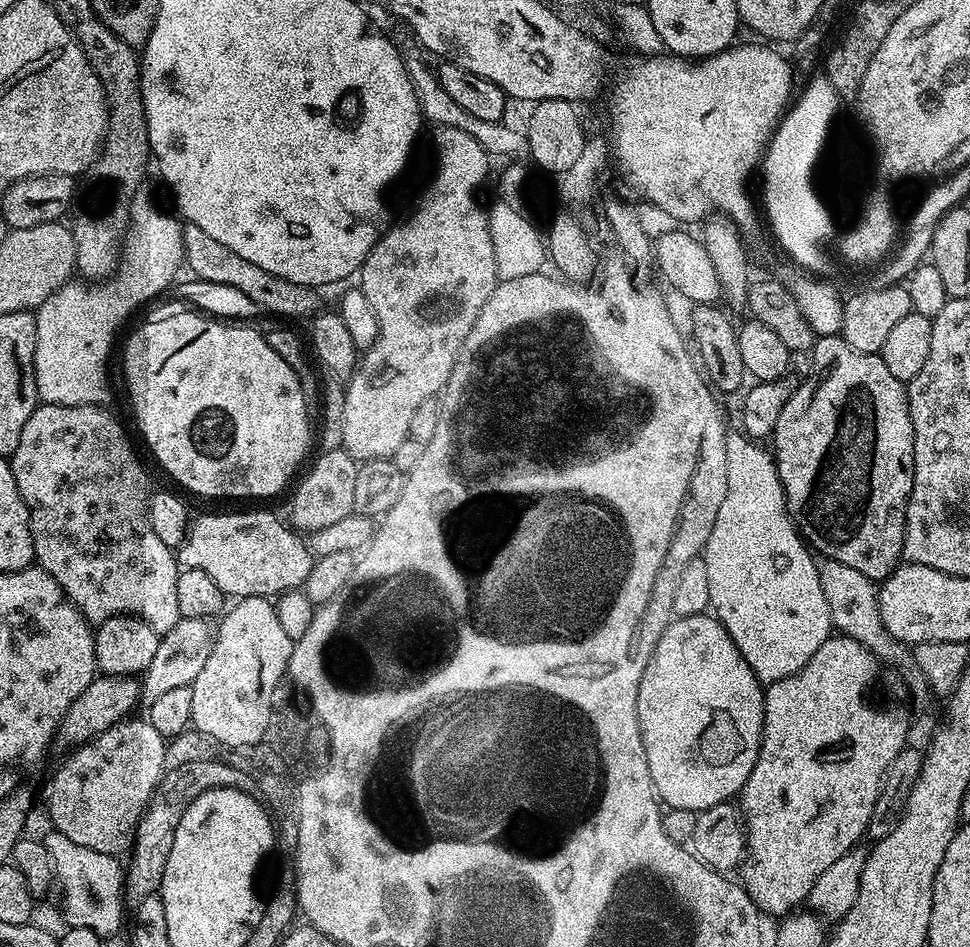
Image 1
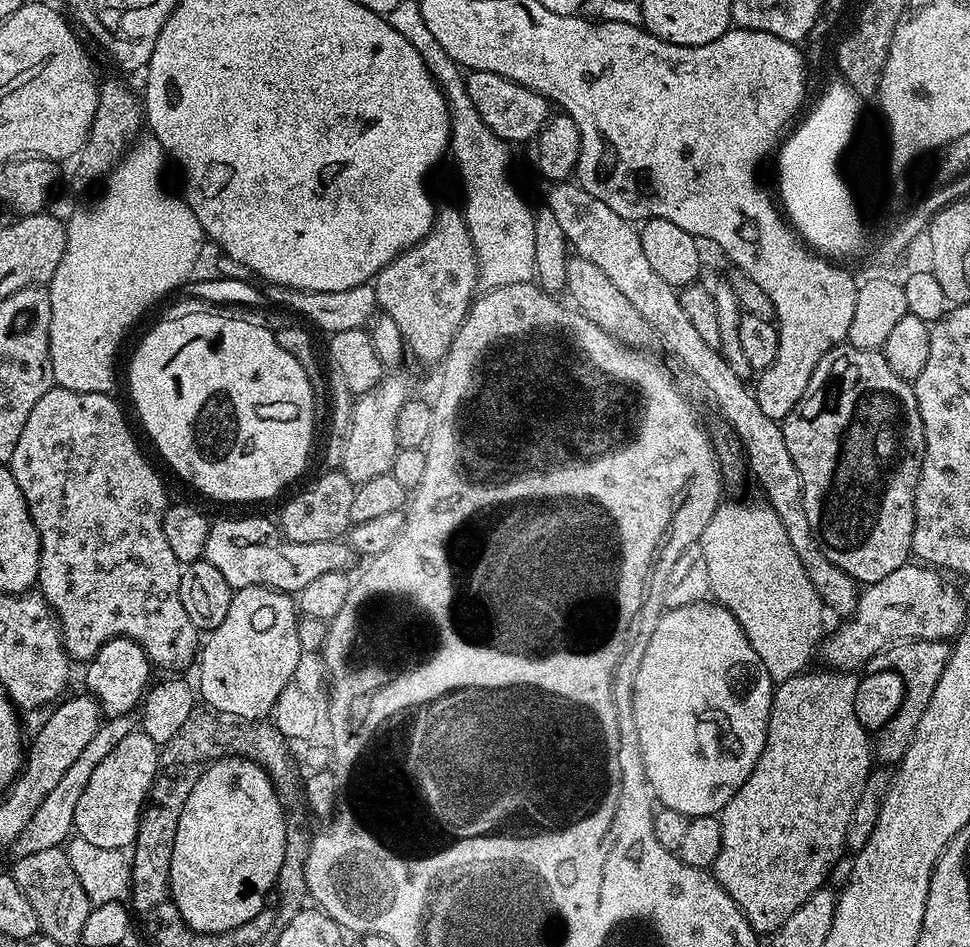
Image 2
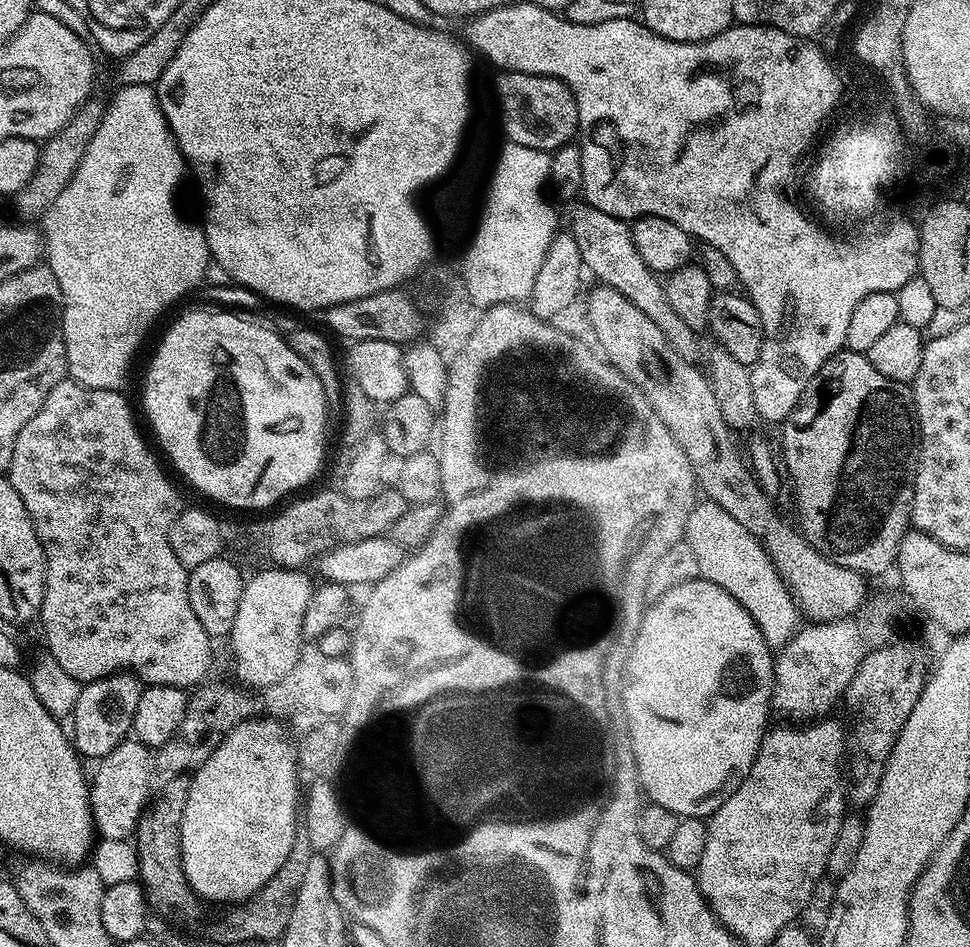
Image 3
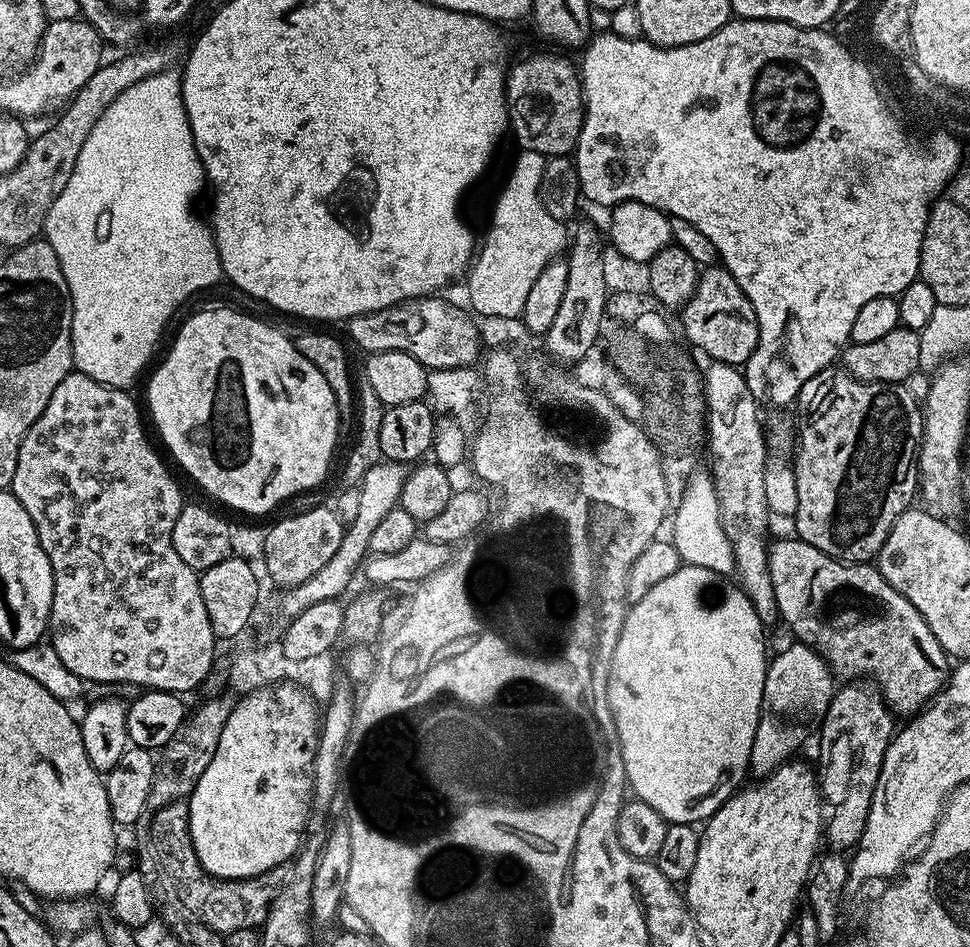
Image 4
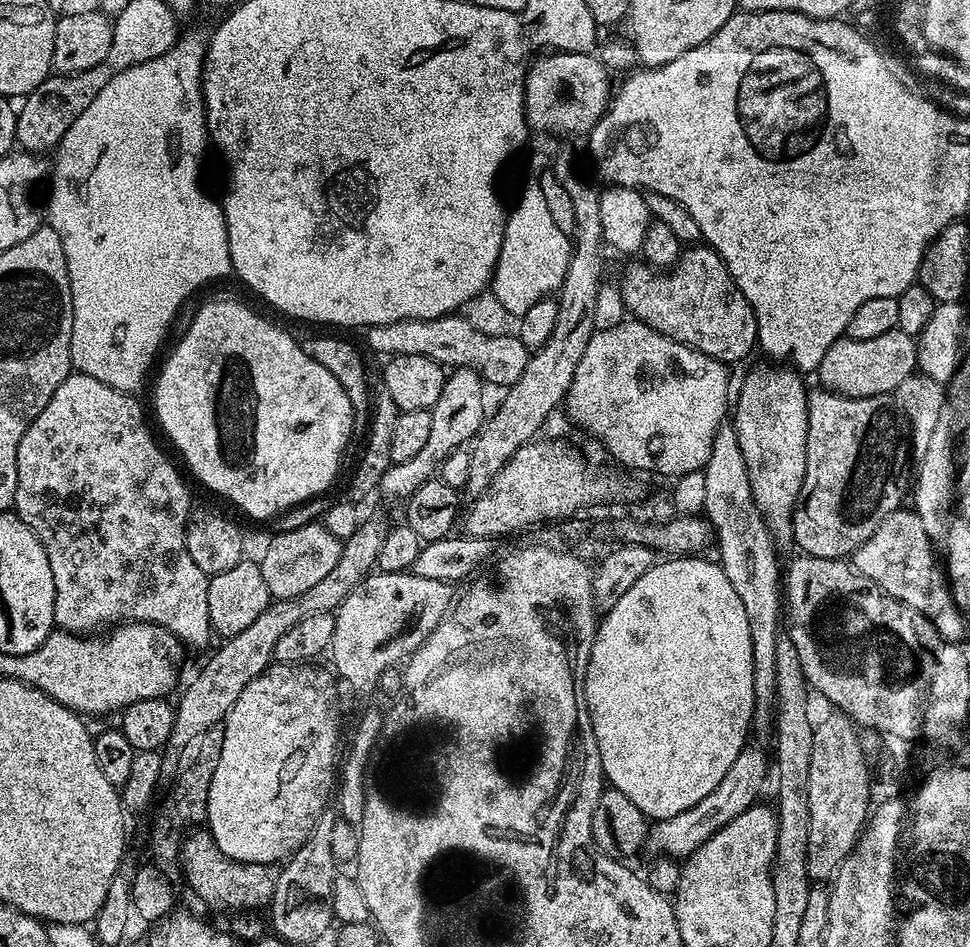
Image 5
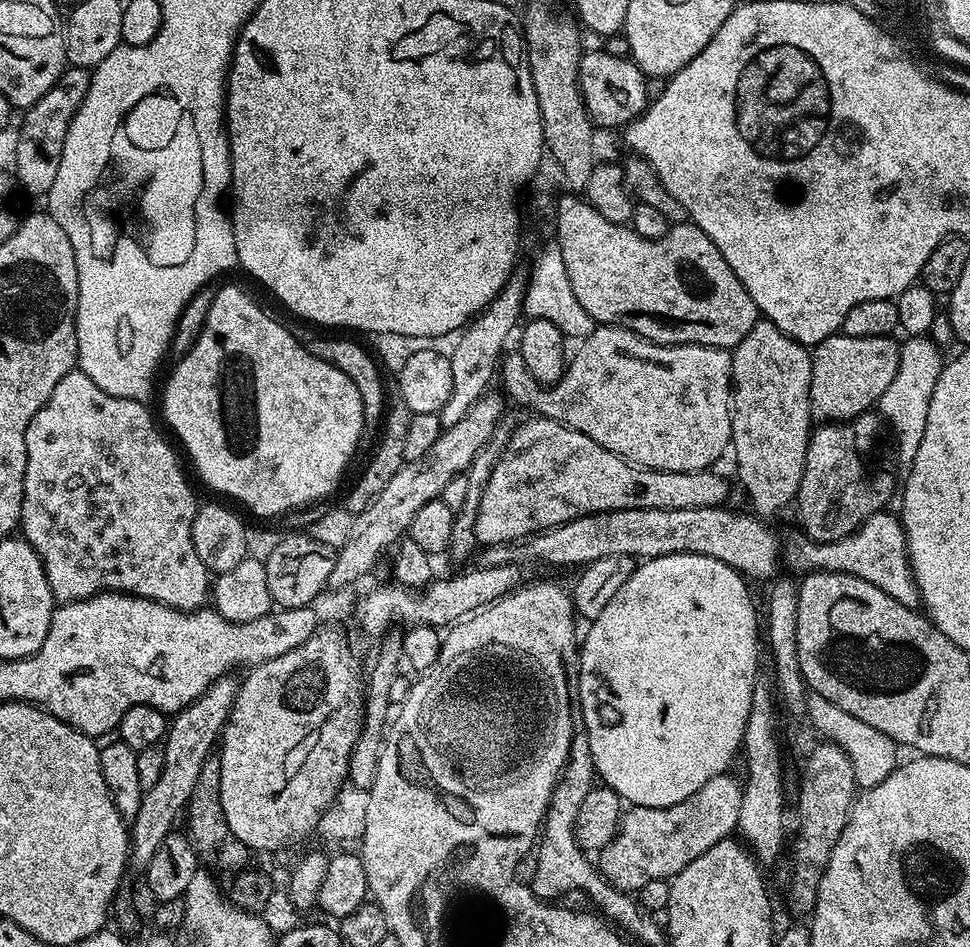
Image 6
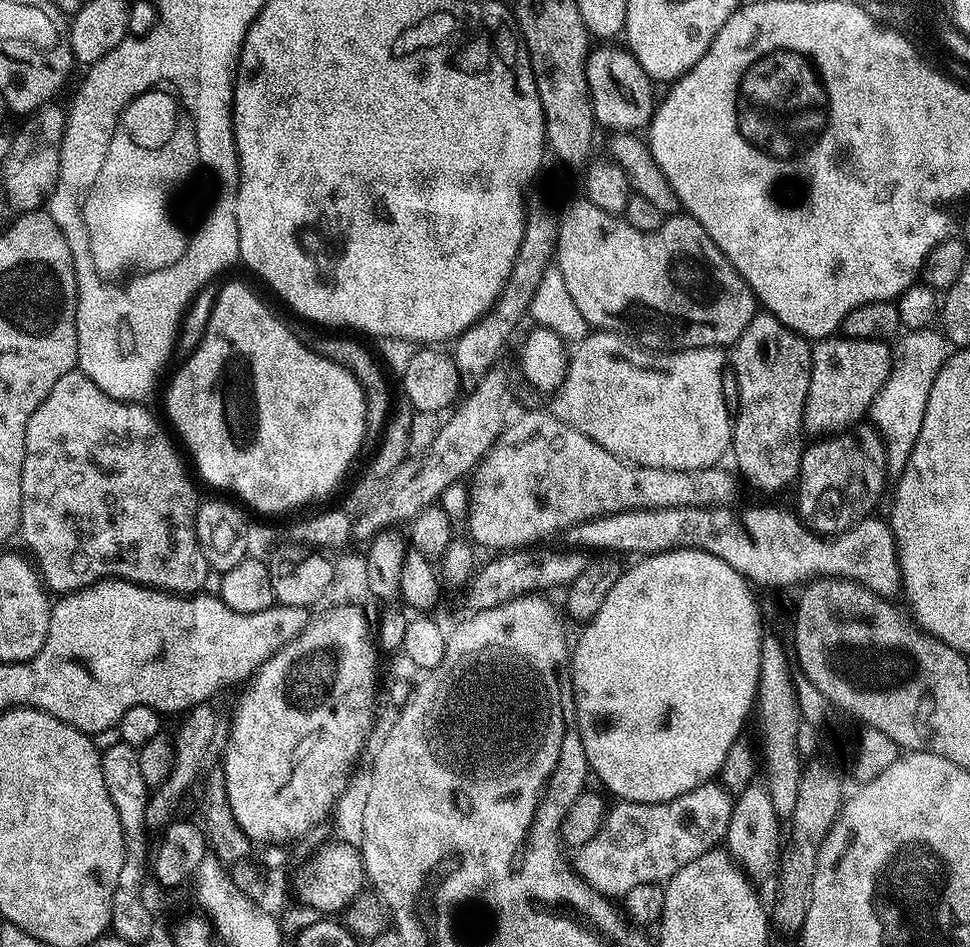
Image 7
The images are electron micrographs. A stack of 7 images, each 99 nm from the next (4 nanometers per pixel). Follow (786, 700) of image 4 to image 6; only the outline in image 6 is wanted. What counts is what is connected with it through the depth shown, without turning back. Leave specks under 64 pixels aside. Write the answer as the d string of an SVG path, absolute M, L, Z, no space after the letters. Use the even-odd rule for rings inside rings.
M725 774L710 778L700 790L674 806L629 807L615 838L598 853L599 871L607 883L625 894L639 893L646 882L671 881L699 854L727 839L739 827L742 792L743 785L732 774Z

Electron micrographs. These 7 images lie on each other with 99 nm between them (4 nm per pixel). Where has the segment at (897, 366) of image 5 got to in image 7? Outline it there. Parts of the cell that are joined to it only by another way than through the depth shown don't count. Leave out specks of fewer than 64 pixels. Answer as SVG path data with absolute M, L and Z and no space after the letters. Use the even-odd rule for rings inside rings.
M825 338L813 347L810 390L804 407L804 430L813 437L849 431L869 415L875 396L892 370L893 349L883 340Z

